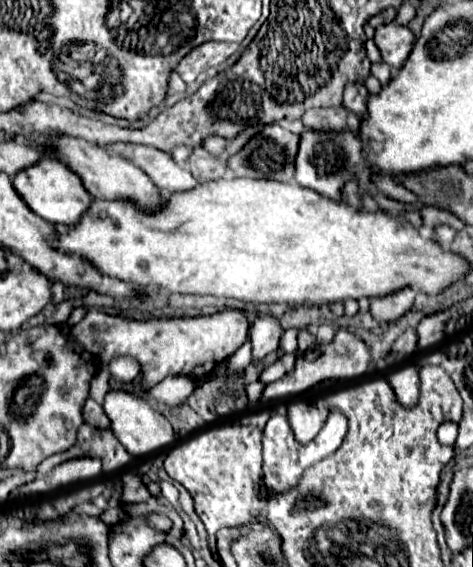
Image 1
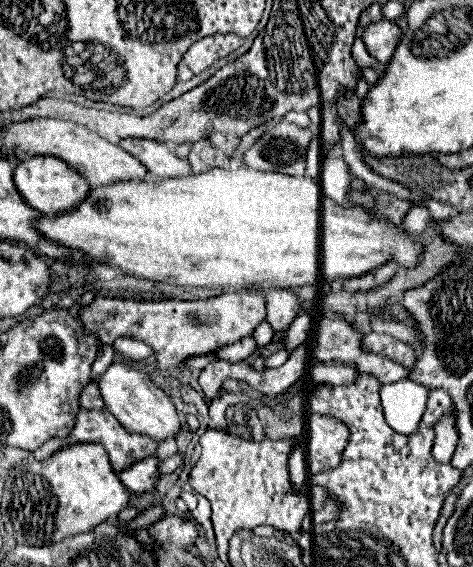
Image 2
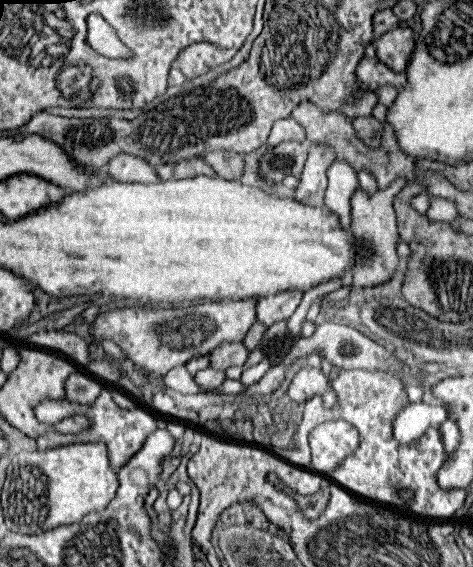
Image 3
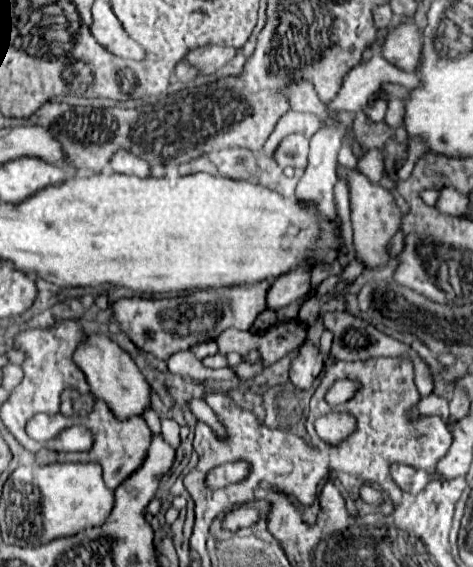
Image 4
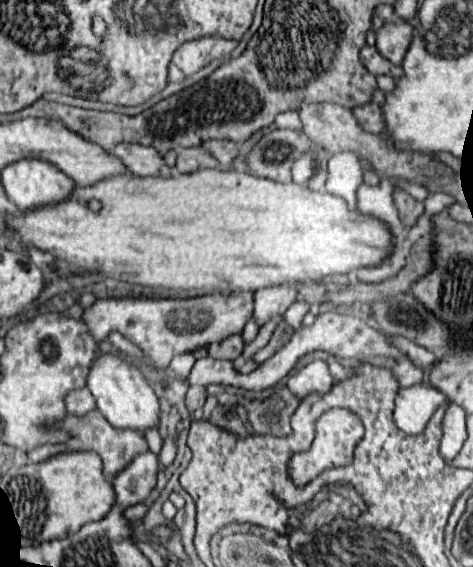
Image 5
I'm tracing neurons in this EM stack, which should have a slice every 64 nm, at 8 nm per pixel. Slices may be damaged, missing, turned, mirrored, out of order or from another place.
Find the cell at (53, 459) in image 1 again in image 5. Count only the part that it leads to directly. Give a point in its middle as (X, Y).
(87, 432)

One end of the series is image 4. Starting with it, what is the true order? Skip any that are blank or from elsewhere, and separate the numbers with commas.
4, 3, 5, 2, 1

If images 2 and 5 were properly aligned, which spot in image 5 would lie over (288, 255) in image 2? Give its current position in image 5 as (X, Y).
(273, 256)

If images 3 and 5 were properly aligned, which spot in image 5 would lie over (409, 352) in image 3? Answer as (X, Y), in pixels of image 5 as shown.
(412, 342)

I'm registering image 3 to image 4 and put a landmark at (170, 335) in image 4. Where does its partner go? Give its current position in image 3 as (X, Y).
(166, 348)

